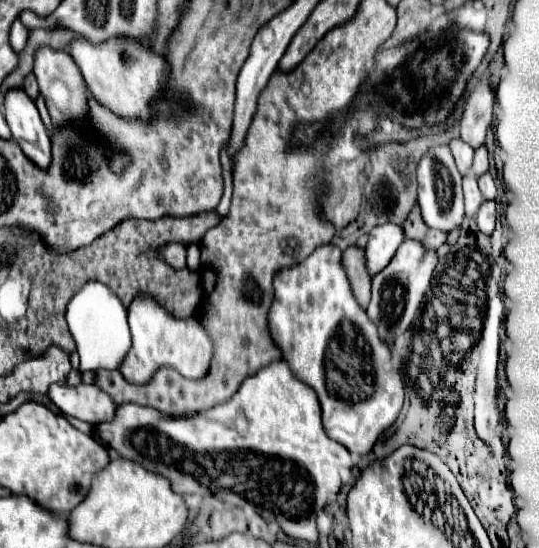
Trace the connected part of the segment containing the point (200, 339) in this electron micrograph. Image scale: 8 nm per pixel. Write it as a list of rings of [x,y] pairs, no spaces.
[[[140,292],[128,308],[128,320],[132,348],[120,366],[120,372],[128,382],[146,384],[160,366],[176,368],[186,378],[204,378],[208,374],[214,342],[210,342],[210,334],[206,334],[206,328],[198,316],[180,320],[170,314],[154,296]]]

